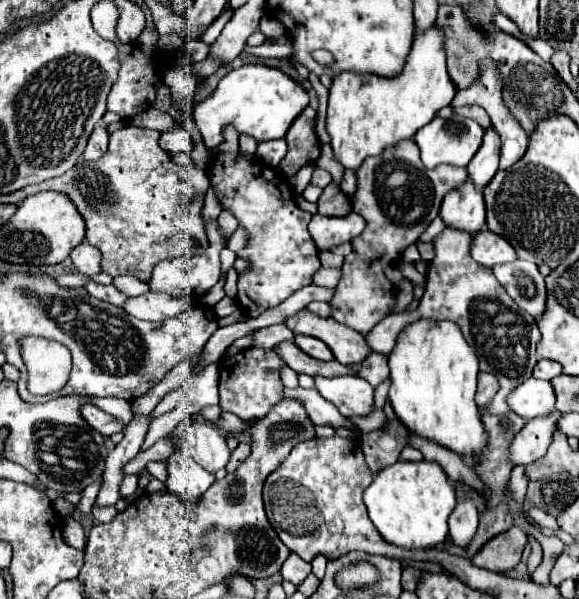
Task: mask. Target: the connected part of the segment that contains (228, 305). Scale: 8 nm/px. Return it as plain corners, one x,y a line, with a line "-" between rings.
222,298
216,306
214,306
214,312
218,318
224,318
224,316
230,316
234,310
238,310
238,302
234,298

